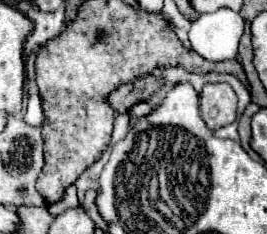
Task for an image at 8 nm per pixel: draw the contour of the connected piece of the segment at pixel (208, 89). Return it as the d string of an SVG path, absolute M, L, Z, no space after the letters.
M207 84L199 96L201 118L211 130L237 120L237 96L229 84Z

